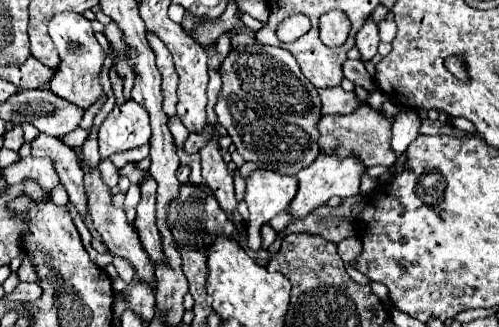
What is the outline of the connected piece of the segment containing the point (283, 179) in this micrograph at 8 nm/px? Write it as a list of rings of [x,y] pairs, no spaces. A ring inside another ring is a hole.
[[[256,169],[246,179],[244,201],[250,211],[248,245],[252,251],[260,251],[260,227],[274,215],[286,211],[298,191],[298,181],[278,171]]]

